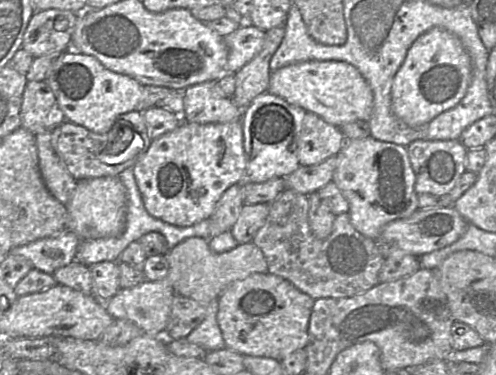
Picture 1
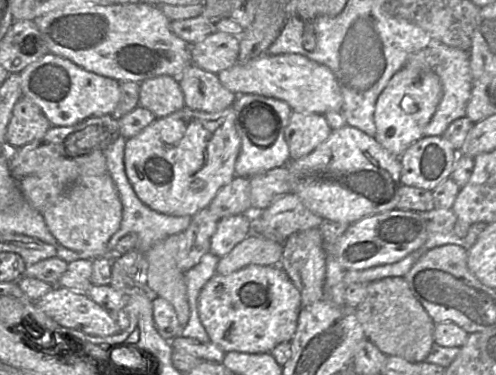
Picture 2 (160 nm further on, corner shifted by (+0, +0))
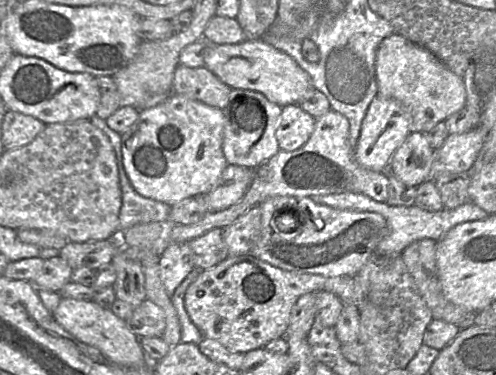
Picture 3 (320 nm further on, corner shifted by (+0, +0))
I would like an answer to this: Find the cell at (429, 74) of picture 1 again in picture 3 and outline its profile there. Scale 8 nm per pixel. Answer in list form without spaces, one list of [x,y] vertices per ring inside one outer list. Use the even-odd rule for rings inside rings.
[[[377,93],[363,118],[360,135],[355,145],[355,158],[359,165],[366,169],[388,173],[392,156],[409,134],[409,120],[402,105],[397,100]]]

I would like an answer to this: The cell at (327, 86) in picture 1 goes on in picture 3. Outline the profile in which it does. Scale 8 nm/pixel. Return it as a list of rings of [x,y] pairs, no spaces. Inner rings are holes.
[[[262,39],[245,40],[237,44],[209,44],[205,49],[205,66],[231,89],[254,90],[262,93],[269,101],[284,107],[299,104],[310,97],[315,89],[310,76],[286,53],[266,44]]]

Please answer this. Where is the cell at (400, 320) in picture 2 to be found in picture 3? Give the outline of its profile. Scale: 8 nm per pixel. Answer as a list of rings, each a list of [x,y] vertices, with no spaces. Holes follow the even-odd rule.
[[[245,254],[241,256],[231,256],[227,257],[224,261],[218,263],[217,265],[201,270],[198,277],[190,284],[187,288],[184,296],[184,306],[187,311],[187,314],[193,324],[200,330],[204,338],[209,338],[216,340],[221,345],[223,345],[227,350],[232,353],[241,353],[245,354],[252,350],[263,348],[267,343],[278,338],[285,338],[285,334],[289,325],[290,314],[294,304],[297,302],[298,298],[307,293],[316,293],[316,292],[330,292],[340,298],[343,304],[352,304],[358,307],[362,301],[365,299],[365,292],[363,291],[360,283],[355,276],[338,276],[338,277],[325,277],[315,274],[299,274],[292,273],[289,271],[282,270],[280,268],[274,267],[251,254]]]

